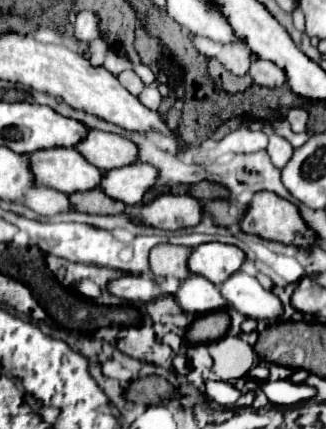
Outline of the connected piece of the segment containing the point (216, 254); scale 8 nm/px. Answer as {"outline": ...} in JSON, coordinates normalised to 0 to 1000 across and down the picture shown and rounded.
{"outline":[[[629,566],[586,585],[580,632],[623,641],[653,664],[678,664],[721,632],[739,627],[745,608],[752,608],[752,590],[721,571]]]}

